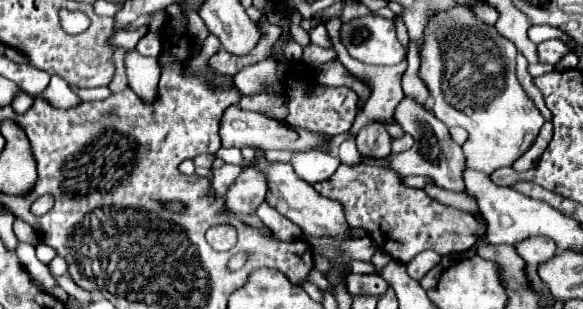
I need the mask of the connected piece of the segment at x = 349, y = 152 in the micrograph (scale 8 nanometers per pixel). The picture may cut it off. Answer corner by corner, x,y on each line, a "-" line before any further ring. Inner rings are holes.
354,135
348,137
342,145
340,145
340,161
346,163
346,165
358,165
360,161
360,155
358,155
358,149
354,149
356,143
354,143

